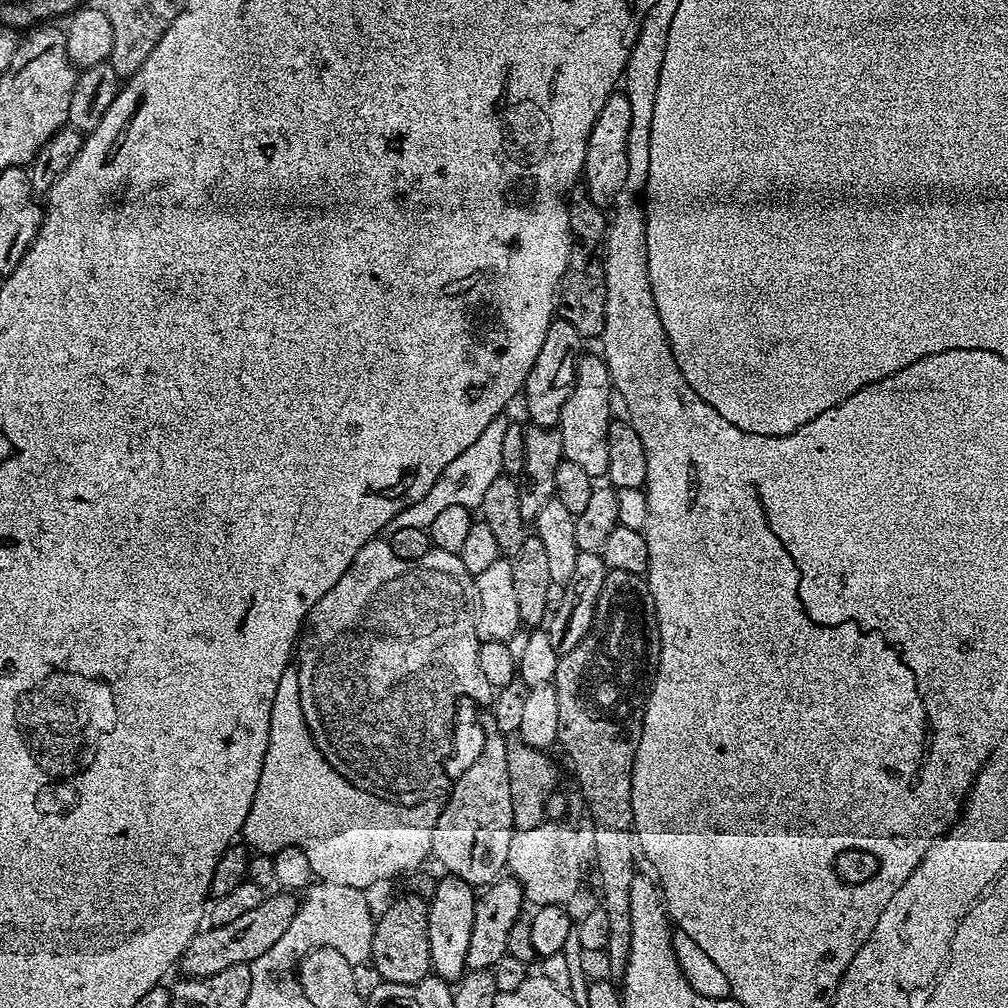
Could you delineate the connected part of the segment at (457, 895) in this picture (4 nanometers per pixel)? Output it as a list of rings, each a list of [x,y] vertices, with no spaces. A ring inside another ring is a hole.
[[[443,875],[437,884],[428,905],[427,926],[430,934],[430,958],[432,972],[441,980],[456,982],[465,975],[467,951],[470,947],[471,930],[474,925],[474,910],[478,899],[475,887],[457,876]]]

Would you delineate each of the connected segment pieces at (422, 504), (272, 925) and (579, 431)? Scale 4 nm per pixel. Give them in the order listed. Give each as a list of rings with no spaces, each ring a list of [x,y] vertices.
[[[501,414],[498,418],[494,418],[494,422],[490,422],[490,426],[486,426],[486,430],[482,430],[478,442],[474,442],[474,446],[462,450],[462,454],[458,454],[458,458],[454,458],[454,462],[450,462],[450,466],[446,466],[446,470],[442,470],[438,482],[434,482],[434,486],[430,486],[430,490],[422,499],[414,502],[414,506],[402,509],[388,523],[387,531],[391,533],[394,530],[407,530],[410,526],[426,530],[434,522],[434,518],[438,518],[441,510],[447,510],[449,506],[479,509],[482,497],[486,495],[490,482],[494,482],[494,478],[498,478],[504,472],[502,438],[506,434],[509,423],[507,415]]]
[[[284,890],[277,893],[277,896],[265,895],[262,906],[242,914],[242,918],[235,922],[208,926],[197,932],[190,946],[186,946],[186,950],[180,955],[179,971],[184,971],[181,973],[188,978],[209,976],[218,974],[218,970],[230,970],[230,966],[251,965],[253,960],[262,958],[262,954],[266,954],[266,950],[270,950],[270,946],[274,946],[274,942],[278,942],[278,938],[286,934],[298,907],[295,895]]]
[[[581,355],[576,361],[576,385],[562,406],[558,431],[564,447],[564,459],[575,462],[593,478],[604,478],[610,466],[610,449],[607,446],[608,425],[614,420],[612,414],[614,389],[612,375],[603,355]]]

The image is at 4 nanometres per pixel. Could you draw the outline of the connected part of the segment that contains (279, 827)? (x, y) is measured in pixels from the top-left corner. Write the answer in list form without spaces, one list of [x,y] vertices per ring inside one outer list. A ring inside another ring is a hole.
[[[295,667],[284,671],[282,682],[278,682],[278,694],[274,694],[274,710],[270,710],[270,742],[262,778],[258,778],[258,790],[254,790],[254,802],[250,814],[246,814],[242,833],[243,843],[249,849],[260,854],[274,854],[286,846],[298,846],[306,850],[310,870],[317,881],[371,890],[379,880],[408,872],[432,856],[434,826],[438,826],[441,807],[441,801],[436,798],[426,799],[421,804],[391,804],[389,800],[355,788],[338,774],[334,766],[326,762],[306,726]]]

